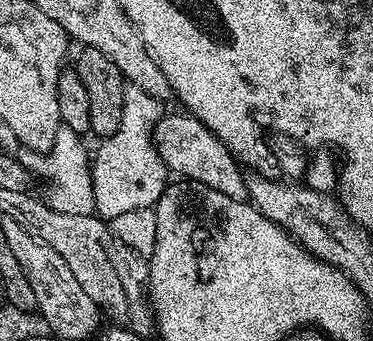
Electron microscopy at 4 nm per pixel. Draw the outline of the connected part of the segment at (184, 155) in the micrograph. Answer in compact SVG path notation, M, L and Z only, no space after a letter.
M191 114L183 115L161 115L154 125L156 149L169 173L176 175L177 172L177 177L191 180L194 184L210 186L210 190L218 190L218 194L226 194L226 198L247 201L249 197L246 172L232 155L232 151L201 120Z

